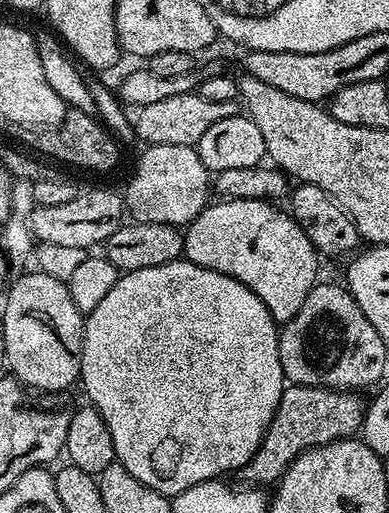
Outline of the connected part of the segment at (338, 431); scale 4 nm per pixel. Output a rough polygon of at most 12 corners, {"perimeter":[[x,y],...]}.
{"perimeter":[[288,385],[257,452],[251,488],[278,483],[304,450],[358,435],[355,392]]}

